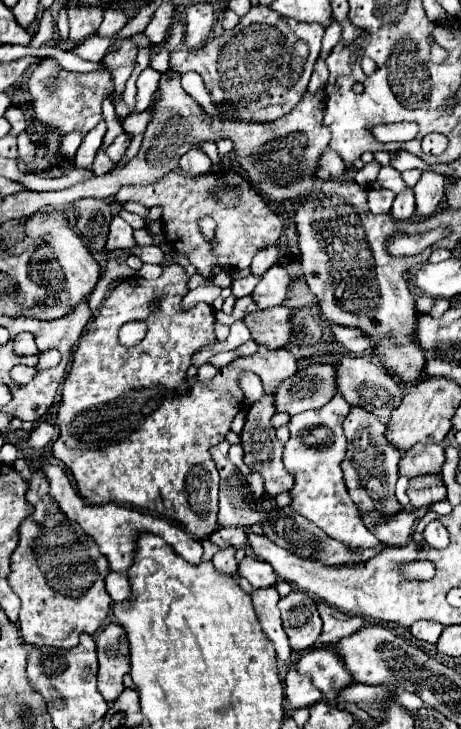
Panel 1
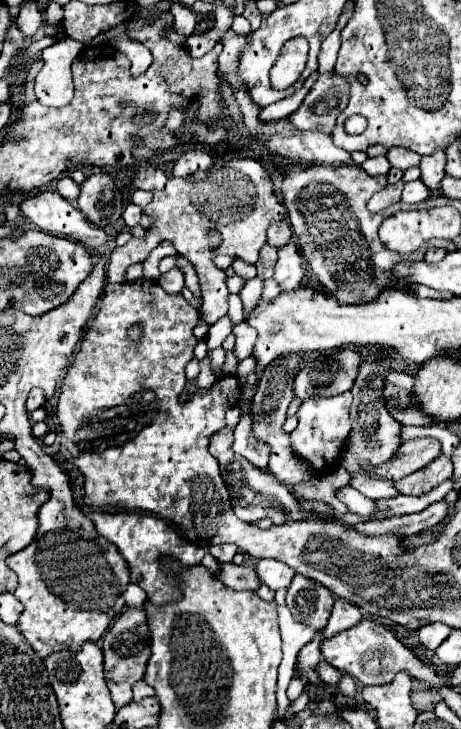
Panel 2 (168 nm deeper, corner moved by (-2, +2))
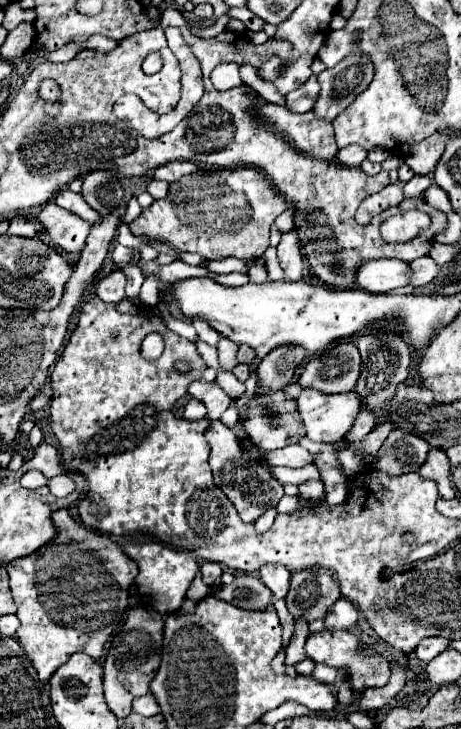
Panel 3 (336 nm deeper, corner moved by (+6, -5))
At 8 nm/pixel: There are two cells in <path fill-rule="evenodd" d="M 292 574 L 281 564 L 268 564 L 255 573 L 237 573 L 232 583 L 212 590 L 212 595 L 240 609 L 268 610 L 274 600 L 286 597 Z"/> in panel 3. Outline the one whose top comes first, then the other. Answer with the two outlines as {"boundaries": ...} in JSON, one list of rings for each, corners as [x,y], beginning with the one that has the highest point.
{"boundaries":[[[[268,564],[257,573],[262,585],[273,595],[274,600],[286,597],[292,574],[281,564]]],[[[237,573],[232,583],[220,585],[212,590],[212,595],[240,609],[253,611],[268,610],[274,602],[273,595],[255,573]]]]}

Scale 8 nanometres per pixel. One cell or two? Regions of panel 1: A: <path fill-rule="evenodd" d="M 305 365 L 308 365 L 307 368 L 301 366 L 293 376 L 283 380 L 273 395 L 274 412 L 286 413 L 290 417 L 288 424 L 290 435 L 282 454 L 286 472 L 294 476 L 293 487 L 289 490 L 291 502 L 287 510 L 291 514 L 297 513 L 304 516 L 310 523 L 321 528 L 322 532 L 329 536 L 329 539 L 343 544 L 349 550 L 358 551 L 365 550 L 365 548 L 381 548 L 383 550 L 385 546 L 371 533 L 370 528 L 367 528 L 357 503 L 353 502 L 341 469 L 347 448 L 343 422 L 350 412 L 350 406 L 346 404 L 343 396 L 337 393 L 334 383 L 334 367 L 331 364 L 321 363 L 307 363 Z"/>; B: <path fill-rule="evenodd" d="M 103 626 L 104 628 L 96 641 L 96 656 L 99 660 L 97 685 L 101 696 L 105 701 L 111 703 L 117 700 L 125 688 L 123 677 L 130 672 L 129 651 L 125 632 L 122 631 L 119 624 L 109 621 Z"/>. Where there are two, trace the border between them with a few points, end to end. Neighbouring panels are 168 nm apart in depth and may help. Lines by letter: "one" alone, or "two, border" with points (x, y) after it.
A: two, border (337, 393), (319, 407), (301, 411), (290, 417)
B: one

